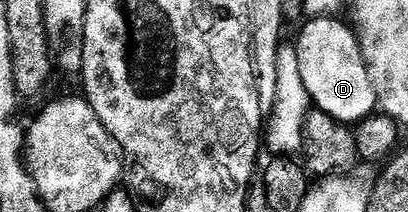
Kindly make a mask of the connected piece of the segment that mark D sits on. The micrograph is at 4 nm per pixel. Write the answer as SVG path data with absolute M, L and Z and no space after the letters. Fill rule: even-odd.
M327 16L310 19L301 37L295 40L297 74L300 87L309 91L310 98L317 103L314 105L320 111L343 124L353 126L370 117L379 101L369 66L365 62L365 54L361 50L361 41L357 39L356 31L342 20Z

